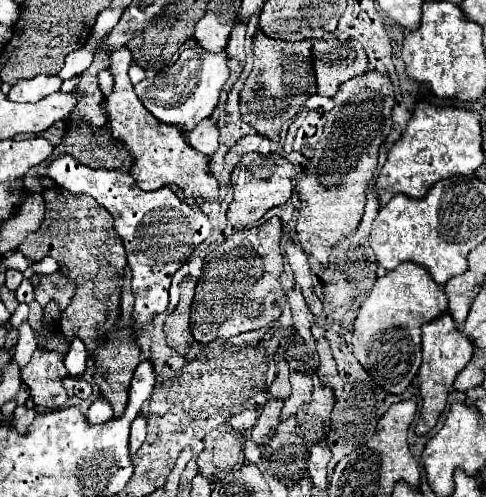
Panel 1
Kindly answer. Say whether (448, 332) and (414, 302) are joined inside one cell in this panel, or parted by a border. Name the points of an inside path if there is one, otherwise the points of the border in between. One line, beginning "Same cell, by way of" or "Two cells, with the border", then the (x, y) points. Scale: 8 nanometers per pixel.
Two cells, with the border (416, 380), (422, 362), (421, 326), (423, 324), (431, 322), (431, 320), (437, 319), (437, 316), (440, 316), (443, 312), (448, 311)

